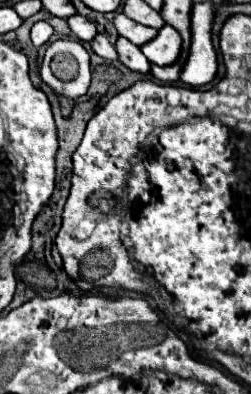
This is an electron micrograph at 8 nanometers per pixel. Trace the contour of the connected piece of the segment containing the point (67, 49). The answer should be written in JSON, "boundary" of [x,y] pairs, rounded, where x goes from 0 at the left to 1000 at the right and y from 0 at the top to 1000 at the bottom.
{"boundary":[[[219,102],[179,132],[155,188],[235,244],[315,249],[347,239],[363,208],[355,132],[315,102]]]}

